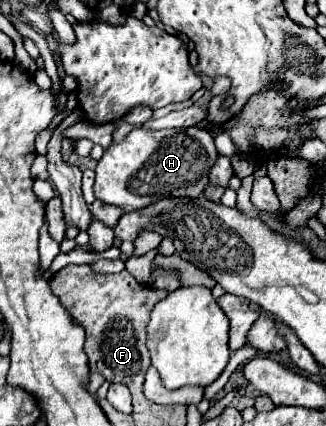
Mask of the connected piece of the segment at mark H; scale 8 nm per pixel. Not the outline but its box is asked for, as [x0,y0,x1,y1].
[95,127,217,209]

